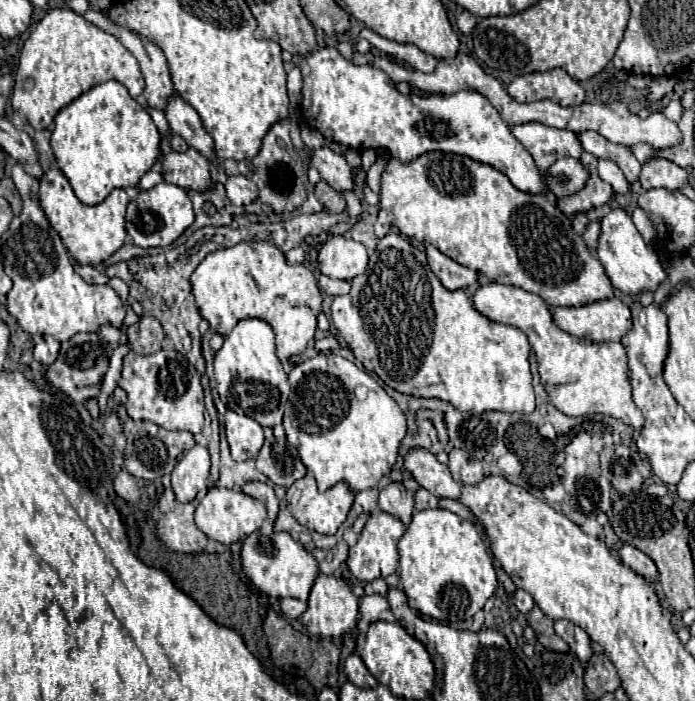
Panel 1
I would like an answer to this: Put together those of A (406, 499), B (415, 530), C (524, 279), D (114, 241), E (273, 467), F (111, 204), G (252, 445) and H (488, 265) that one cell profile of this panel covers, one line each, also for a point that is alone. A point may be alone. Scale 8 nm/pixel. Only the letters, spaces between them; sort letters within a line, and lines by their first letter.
A
B
C H
D F
E
G

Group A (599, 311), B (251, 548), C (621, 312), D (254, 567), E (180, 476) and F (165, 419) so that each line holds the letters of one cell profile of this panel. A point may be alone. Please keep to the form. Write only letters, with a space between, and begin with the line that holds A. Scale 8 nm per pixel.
A C
B D
E
F

